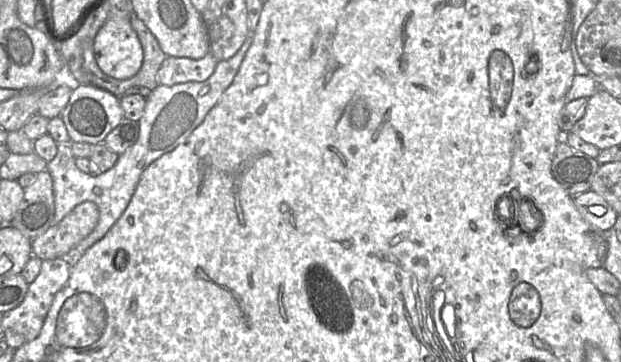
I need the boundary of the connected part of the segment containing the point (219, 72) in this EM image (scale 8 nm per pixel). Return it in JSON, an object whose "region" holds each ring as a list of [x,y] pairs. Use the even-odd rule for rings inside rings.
{"region":[[[249,35],[233,57],[218,61],[213,74],[205,81],[189,81],[173,86],[159,84],[151,90],[146,97],[143,115],[138,120],[140,131],[137,141],[119,155],[117,162],[109,170],[99,175],[87,174],[76,166],[76,158],[71,151],[72,141],[57,144],[57,154],[47,162],[46,169],[53,180],[55,204],[53,224],[60,222],[76,205],[85,201],[94,202],[99,209],[99,219],[92,232],[68,254],[59,258],[66,258],[72,265],[108,232],[128,206],[142,172],[153,161],[184,143],[218,103],[225,90],[233,82],[251,44],[252,35]]]}

